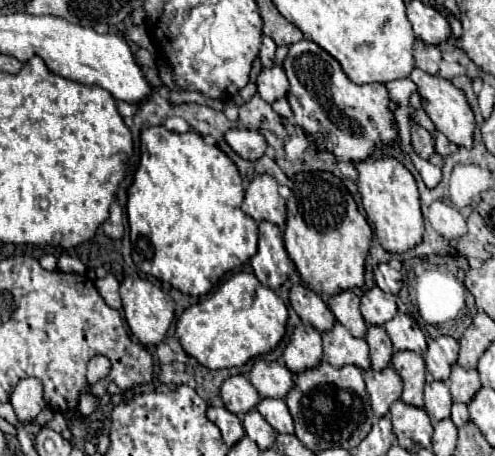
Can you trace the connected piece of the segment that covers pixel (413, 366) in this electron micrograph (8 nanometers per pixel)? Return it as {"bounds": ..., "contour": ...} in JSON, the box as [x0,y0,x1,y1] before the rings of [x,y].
{"bounds":[392,352,426,408],"contour":[[[396,352],[392,356],[392,368],[400,374],[404,382],[402,402],[424,408],[424,384],[426,384],[426,366],[420,354],[412,352]]]}

